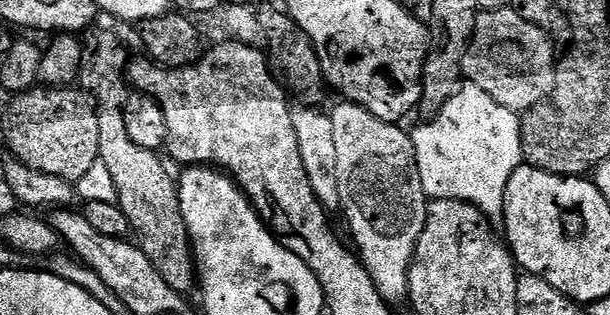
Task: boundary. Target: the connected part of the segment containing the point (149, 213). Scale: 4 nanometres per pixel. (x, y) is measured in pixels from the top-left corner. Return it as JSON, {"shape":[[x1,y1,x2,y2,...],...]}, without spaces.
{"shape":[[100,31,97,35,89,34,86,39,86,46,84,47,84,59,80,63,80,78,78,80,79,86,83,90,89,92,93,99,96,101,96,112,98,113,98,149,100,150,99,162,106,165,106,169,110,169,110,177,114,177,114,189,116,190,116,202,119,203,122,213,126,213,126,221,130,221,132,226,131,238,134,240,136,246,142,249,142,253,146,253,146,257,150,257,150,261,154,264,154,269,158,269,158,274,162,277,162,281,166,281,166,285,170,285,170,289,174,289,179,295,187,296,188,290,195,288,198,283,198,276,196,274,196,258,192,255,192,242,188,236,188,230,186,229,186,221,182,217,182,205,180,204,180,189,177,180,174,175,164,168,165,160,161,158,157,152,147,151,142,149,142,145,134,145,134,141,130,141,130,136,126,134,126,121,124,120,124,106,128,100,130,94,129,88,124,88,126,84,126,71,125,67,129,64,130,58,124,52,124,47,120,44,120,39,116,35,111,35,108,31]]}

